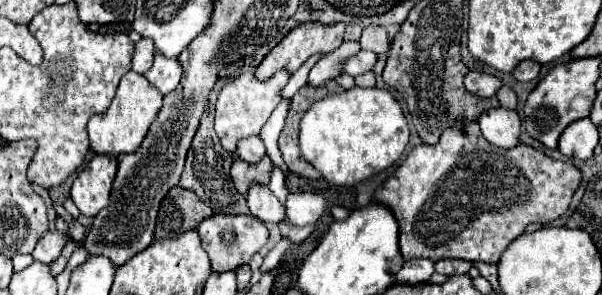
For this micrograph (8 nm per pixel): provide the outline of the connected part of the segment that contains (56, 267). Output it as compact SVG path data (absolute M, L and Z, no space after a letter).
M72 242L72 244L66 244L66 246L62 248L60 256L58 256L54 262L50 262L50 272L52 272L54 276L58 276L58 274L64 270L64 266L66 266L66 262L68 262L70 254L72 254L72 252L74 252L74 248L78 248L78 246L82 246L82 242Z

